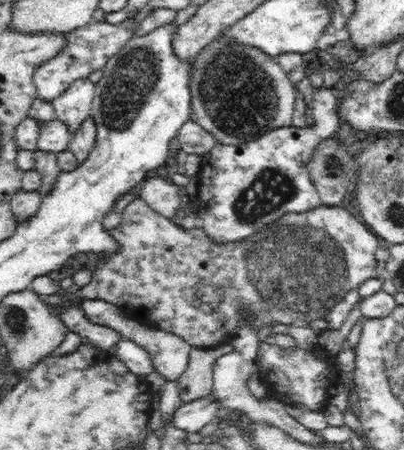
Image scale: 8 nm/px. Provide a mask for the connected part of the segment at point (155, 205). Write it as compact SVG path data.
M161 177L143 181L140 197L150 209L170 219L175 217L179 208L186 205L185 198L179 194L179 186L168 183Z

